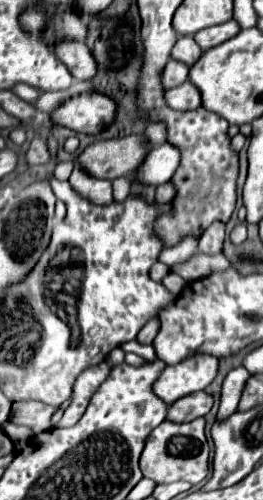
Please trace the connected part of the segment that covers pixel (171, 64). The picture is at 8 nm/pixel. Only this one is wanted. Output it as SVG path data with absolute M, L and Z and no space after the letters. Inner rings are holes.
M168 60L168 64L164 66L164 72L162 72L164 90L176 88L176 86L184 84L186 80L188 80L188 66L178 60Z

